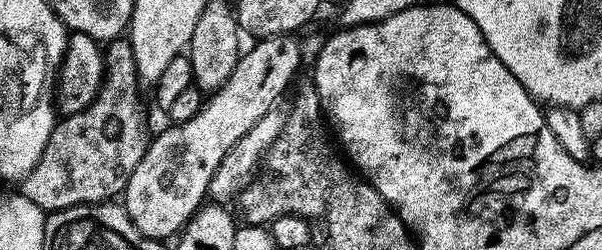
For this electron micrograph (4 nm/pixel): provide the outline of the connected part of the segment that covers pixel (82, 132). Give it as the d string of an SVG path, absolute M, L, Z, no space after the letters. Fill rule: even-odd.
M127 38L113 40L104 48L104 81L90 106L73 116L63 117L38 160L38 166L19 181L18 192L30 199L46 214L79 204L103 204L119 197L128 185L130 174L142 162L150 143L150 131L144 121L144 100L140 97L142 85L134 60L132 41Z

